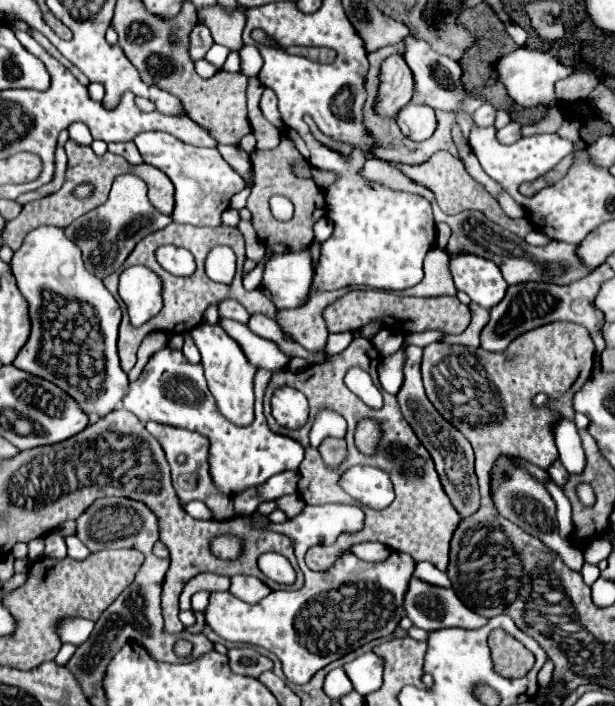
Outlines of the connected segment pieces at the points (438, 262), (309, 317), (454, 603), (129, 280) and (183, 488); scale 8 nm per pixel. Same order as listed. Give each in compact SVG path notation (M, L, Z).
M432 248L427 253L424 263L424 278L420 284L404 290L410 292L410 296L440 296L448 294L454 296L454 280L450 274L450 256L442 248Z
M350 288L334 290L334 292L314 292L306 306L296 310L282 310L278 312L278 324L305 349L314 354L325 354L328 330L322 318L322 310L334 302L338 296L346 294Z
M416 576L410 578L408 590L404 594L404 610L406 610L406 616L412 620L412 624L426 630L426 632L434 632L434 630L450 628L450 626L480 628L480 626L484 626L484 622L488 622L488 618L484 618L484 616L472 612L470 608L466 608L452 588L432 586L432 584L428 584L428 582L424 582Z
M130 266L120 274L120 298L134 326L144 324L163 307L162 282L146 266Z
M146 422L148 432L154 434L154 438L158 438L158 442L162 444L166 458L172 466L172 484L176 490L177 496L182 504L187 504L192 500L201 500L208 504L208 508L212 508L214 518L218 520L226 520L230 518L230 512L234 510L232 506L232 498L224 498L222 494L216 494L216 490L212 490L212 480L208 474L208 440L200 434L188 432L184 428L174 428L174 426L164 426L164 424L156 424L156 422Z

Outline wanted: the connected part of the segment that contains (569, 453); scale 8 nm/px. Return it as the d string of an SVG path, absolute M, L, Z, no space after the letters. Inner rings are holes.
M560 418L552 426L552 434L554 434L558 454L560 454L564 468L572 474L584 470L584 450L580 446L580 436L578 436L576 424L570 422L568 418Z

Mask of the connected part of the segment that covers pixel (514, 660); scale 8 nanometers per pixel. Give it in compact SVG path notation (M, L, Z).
M504 630L492 632L494 668L506 678L522 678L534 666L534 654Z

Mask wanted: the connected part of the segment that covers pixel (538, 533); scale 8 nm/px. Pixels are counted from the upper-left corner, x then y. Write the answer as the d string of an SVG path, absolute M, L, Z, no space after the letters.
M502 454L502 456L498 456L498 460L494 462L494 466L492 466L492 470L490 470L490 484L494 484L494 482L498 480L498 476L504 474L504 480L498 482L496 488L492 488L492 494L496 494L494 498L498 498L498 512L500 512L504 518L508 518L510 522L518 524L518 526L520 526L522 530L526 530L528 534L532 534L532 536L536 536L538 540L542 540L552 552L556 552L556 554L562 558L562 562L564 562L570 570L580 572L580 568L582 568L582 564L584 564L582 554L580 554L578 548L574 548L572 542L568 542L568 540L564 540L564 538L560 536L554 500L552 500L552 496L546 492L546 488L540 484L540 482L546 482L546 480L550 478L548 472L542 470L542 468L538 468L538 466L534 466L534 464L530 464L530 462L526 462L526 460L520 460L520 462L522 462L526 468L522 468L520 464L516 464L516 460L514 460L512 456Z

